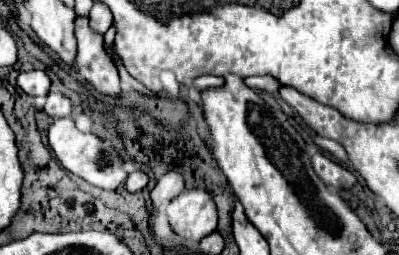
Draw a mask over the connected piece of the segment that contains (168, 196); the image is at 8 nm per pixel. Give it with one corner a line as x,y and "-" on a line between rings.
166,173
158,183
156,187
152,189
150,193
150,199
152,199
152,207
154,209
160,209
164,207
166,203
170,203
174,197
178,197
180,193
184,191
184,177
180,173

